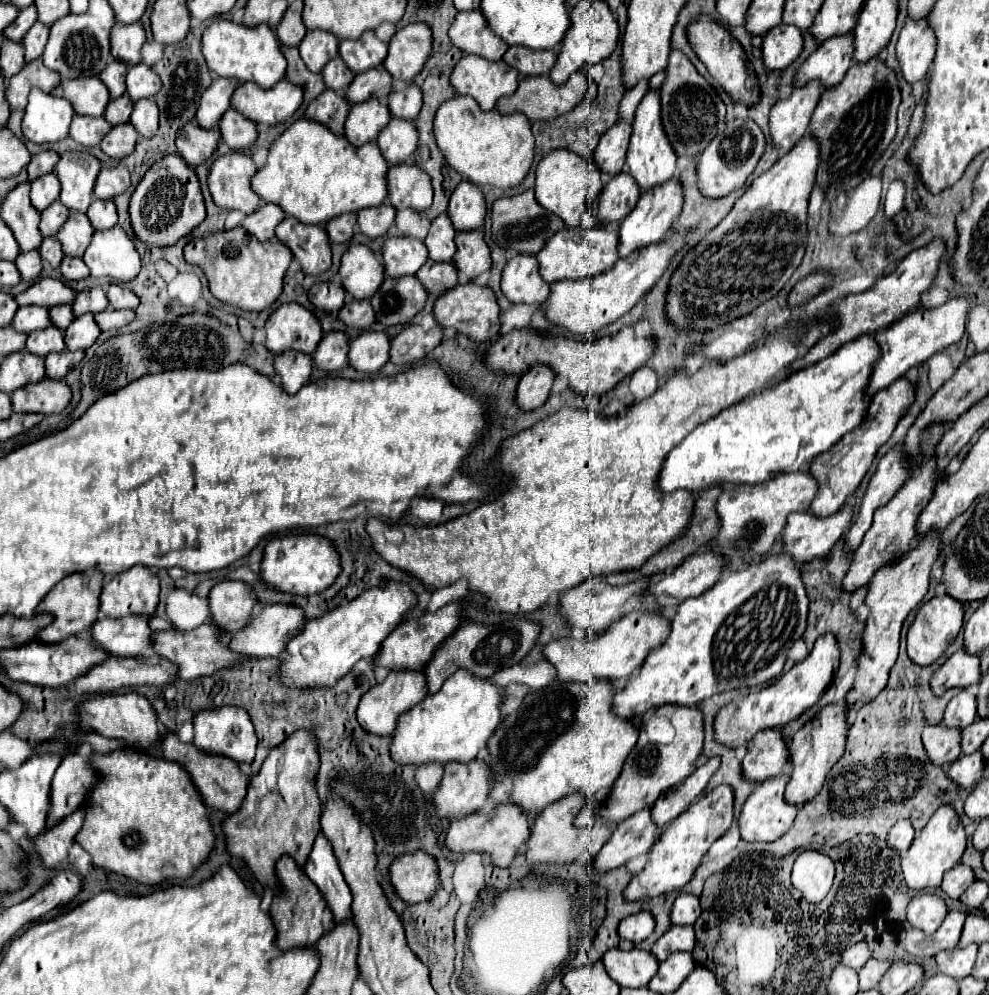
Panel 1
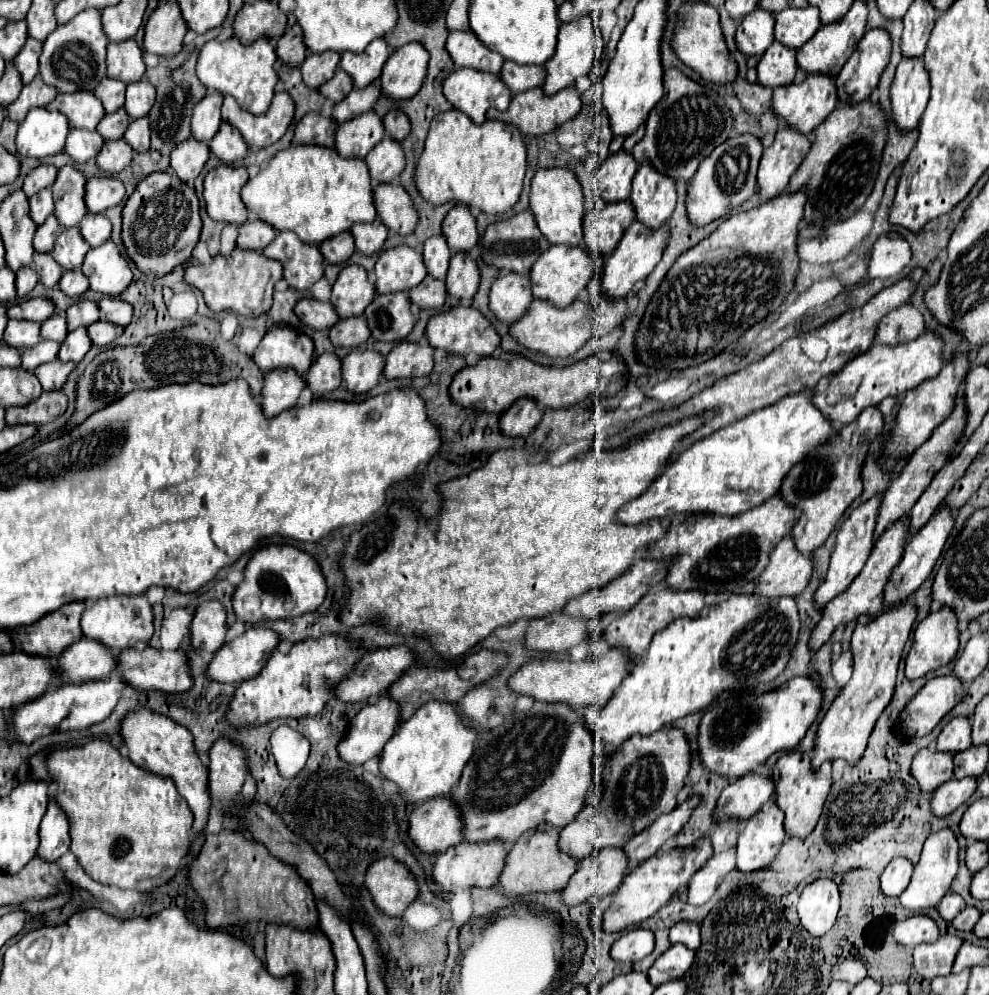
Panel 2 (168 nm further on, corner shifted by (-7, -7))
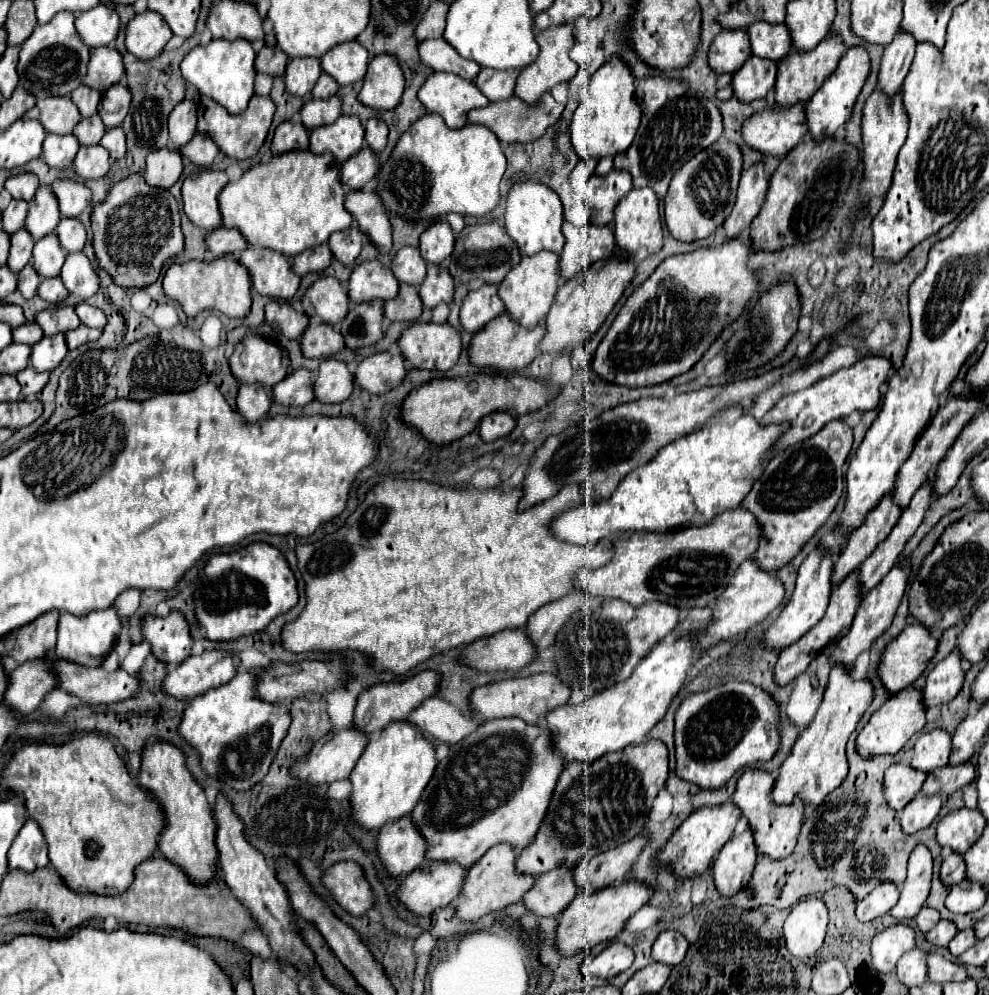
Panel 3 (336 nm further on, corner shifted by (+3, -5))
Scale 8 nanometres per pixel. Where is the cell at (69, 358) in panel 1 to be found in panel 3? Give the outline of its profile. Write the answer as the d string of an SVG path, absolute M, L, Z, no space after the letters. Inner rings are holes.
M32 366L18 372L18 382L22 384L22 396L36 396L48 384L48 372L36 372Z

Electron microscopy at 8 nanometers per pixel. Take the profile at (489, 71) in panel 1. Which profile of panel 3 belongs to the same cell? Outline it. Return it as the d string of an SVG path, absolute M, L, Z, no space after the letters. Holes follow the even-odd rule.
M434 72L420 88L418 98L428 112L440 114L450 128L462 128L470 110L488 104L474 80L464 80L452 72Z

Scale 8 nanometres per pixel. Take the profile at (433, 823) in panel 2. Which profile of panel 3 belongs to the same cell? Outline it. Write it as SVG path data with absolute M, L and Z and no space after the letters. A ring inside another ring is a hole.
M408 816L380 828L378 852L392 876L408 874L424 864L424 840L420 840L420 832L412 828Z

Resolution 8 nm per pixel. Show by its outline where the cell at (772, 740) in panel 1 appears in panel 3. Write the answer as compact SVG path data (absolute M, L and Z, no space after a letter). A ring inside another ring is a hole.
M730 800L720 804L720 806L704 806L694 810L682 824L680 828L674 832L674 836L668 840L664 852L660 854L660 858L680 874L680 876L692 876L692 874L702 874L710 868L710 862L714 860L716 850L720 850L732 836L736 822L740 820L740 810L736 808L736 804L732 804Z

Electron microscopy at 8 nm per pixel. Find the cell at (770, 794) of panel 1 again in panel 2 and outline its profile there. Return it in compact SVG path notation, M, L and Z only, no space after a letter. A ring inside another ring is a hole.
M770 806L768 812L758 812L754 818L750 818L744 824L744 830L738 836L736 844L736 870L740 872L754 872L766 868L778 854L782 842L786 838L786 832L782 830L782 810L778 806Z

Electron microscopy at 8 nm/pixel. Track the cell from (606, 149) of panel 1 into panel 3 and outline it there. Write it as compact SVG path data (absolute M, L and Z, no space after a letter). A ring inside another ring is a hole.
M612 168L604 176L594 174L588 182L588 196L586 196L586 204L590 206L590 220L594 224L612 222L618 200L624 194L628 194L630 188L632 178L628 176L628 172L616 172L616 168Z

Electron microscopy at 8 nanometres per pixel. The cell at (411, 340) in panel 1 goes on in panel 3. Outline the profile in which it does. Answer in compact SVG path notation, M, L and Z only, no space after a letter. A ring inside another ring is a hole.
M378 352L368 358L364 358L358 368L354 370L354 380L360 388L380 394L380 392L390 392L392 388L400 386L404 376L406 376L406 364L404 364L402 354L392 354L390 352Z

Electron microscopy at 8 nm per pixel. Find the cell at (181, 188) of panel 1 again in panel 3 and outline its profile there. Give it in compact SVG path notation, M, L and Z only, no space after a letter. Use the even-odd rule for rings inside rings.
M130 174L108 192L106 200L92 210L94 252L98 266L110 272L116 284L144 288L158 280L164 262L184 250L180 208L164 188L152 188L142 174Z

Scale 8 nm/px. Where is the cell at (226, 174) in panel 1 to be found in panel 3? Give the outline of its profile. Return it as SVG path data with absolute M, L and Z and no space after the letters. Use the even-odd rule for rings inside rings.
M200 170L190 174L182 184L184 212L202 230L220 228L218 196L228 184L224 170Z

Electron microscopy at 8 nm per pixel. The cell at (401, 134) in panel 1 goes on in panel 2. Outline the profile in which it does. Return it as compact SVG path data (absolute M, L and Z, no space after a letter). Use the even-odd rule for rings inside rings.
M384 138L368 152L364 162L368 166L372 184L390 184L404 168L402 146L398 142L390 142L390 138Z

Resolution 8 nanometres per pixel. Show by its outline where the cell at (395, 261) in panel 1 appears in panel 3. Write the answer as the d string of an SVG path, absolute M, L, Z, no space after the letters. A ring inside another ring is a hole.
M366 260L352 270L348 296L352 302L368 302L368 300L390 300L398 294L400 282L392 276L390 266L380 260Z

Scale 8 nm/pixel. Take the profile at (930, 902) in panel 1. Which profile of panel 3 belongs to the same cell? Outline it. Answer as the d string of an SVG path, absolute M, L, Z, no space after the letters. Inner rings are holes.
M902 922L884 928L872 940L872 968L876 972L892 972L900 956L916 944L914 930Z

